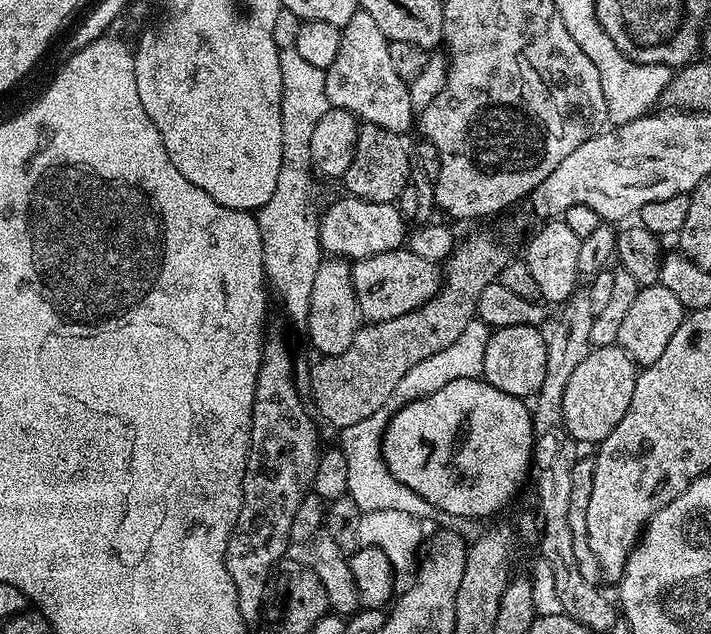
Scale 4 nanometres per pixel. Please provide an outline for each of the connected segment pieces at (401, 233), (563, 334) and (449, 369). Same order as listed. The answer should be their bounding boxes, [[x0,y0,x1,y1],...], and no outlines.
[[319,195,406,262],[531,287,596,436],[339,318,490,522]]

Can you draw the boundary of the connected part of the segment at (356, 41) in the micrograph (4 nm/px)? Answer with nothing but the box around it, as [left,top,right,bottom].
[324,10,414,134]

